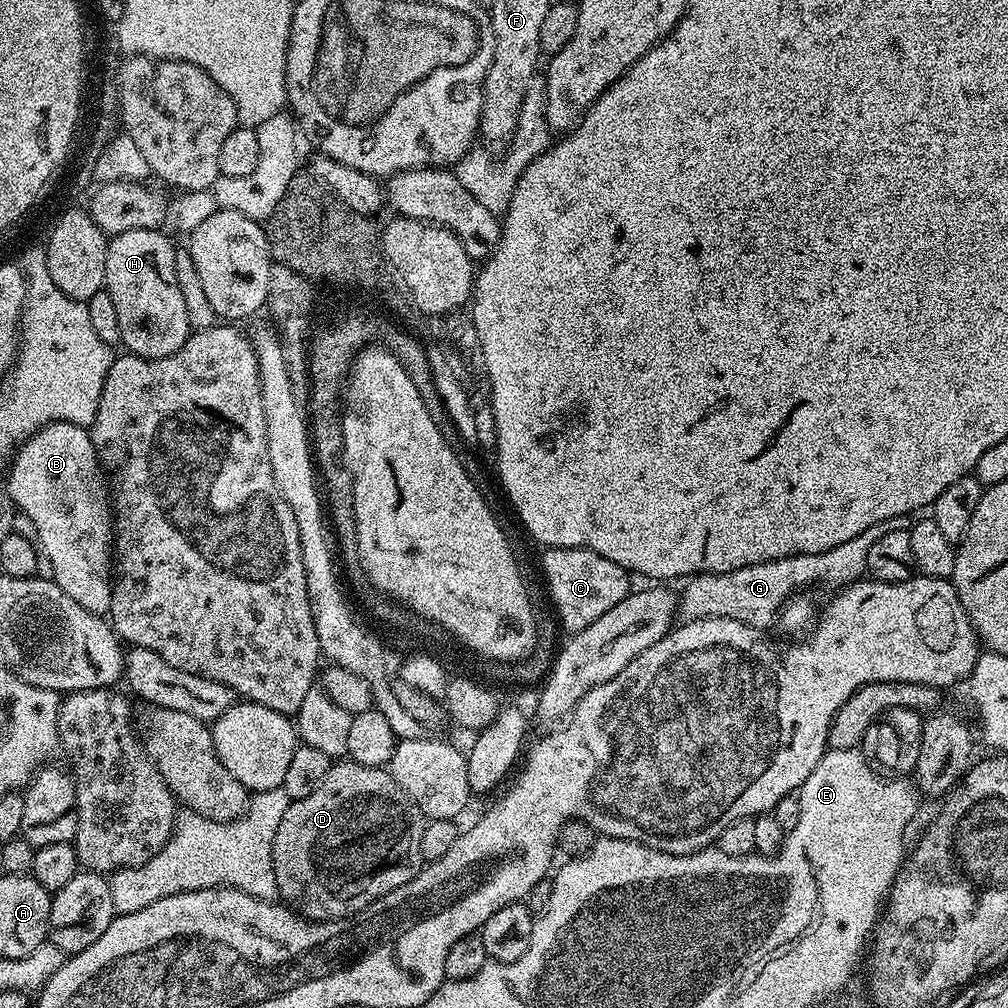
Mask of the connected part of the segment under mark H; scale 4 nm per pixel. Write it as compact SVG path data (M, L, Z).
M160 228L126 230L111 237L106 250L104 291L110 294L118 313L120 344L131 355L147 360L166 358L174 354L190 335L186 318L186 302L174 278L174 258L177 245L172 245Z

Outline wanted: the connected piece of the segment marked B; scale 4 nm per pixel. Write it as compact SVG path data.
M63 422L48 424L45 428L38 429L31 438L24 441L24 443L16 449L16 455L12 457L6 475L8 475L8 481L6 481L8 497L12 499L13 505L15 505L20 514L30 518L30 522L34 522L34 530L36 531L35 539L38 541L39 551L50 558L50 563L54 568L53 580L56 581L56 584L63 592L70 594L70 598L74 598L74 602L78 602L78 606L82 606L82 610L92 612L96 616L107 617L112 611L114 517L110 503L110 489L106 483L104 470L100 467L100 459L96 457L91 431L83 424L66 424Z

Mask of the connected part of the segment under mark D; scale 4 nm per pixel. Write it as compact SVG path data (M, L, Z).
M347 758L337 759L330 766L330 770L326 770L326 778L322 778L322 786L318 786L318 790L314 790L314 794L306 798L291 801L282 814L282 822L278 822L278 834L274 834L272 843L272 861L274 862L274 878L278 882L279 899L287 902L301 916L307 916L310 920L340 920L343 916L352 916L358 910L370 906L378 898L390 894L390 890L398 890L398 886L410 882L410 878L419 874L425 863L422 858L422 834L425 823L426 817L420 813L420 808L406 795L402 786L394 782L392 773L387 767L362 766Z

